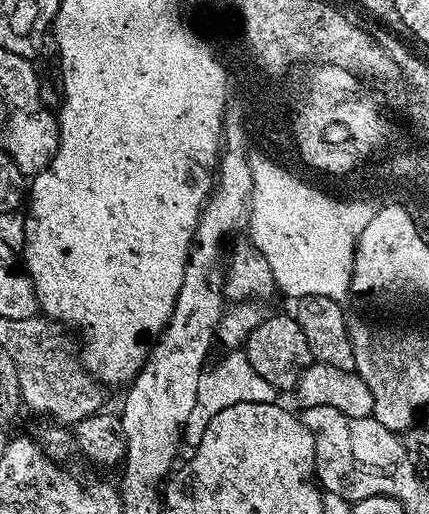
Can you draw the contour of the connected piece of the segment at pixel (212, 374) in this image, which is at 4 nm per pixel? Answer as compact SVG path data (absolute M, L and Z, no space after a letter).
M232 349L217 361L209 366L198 381L198 401L194 401L194 409L190 412L190 417L182 424L182 439L185 444L189 443L189 448L194 449L202 441L202 433L206 433L206 425L222 409L230 409L230 405L239 403L274 403L277 402L278 392L270 381L265 381L254 365L246 357L243 349Z

